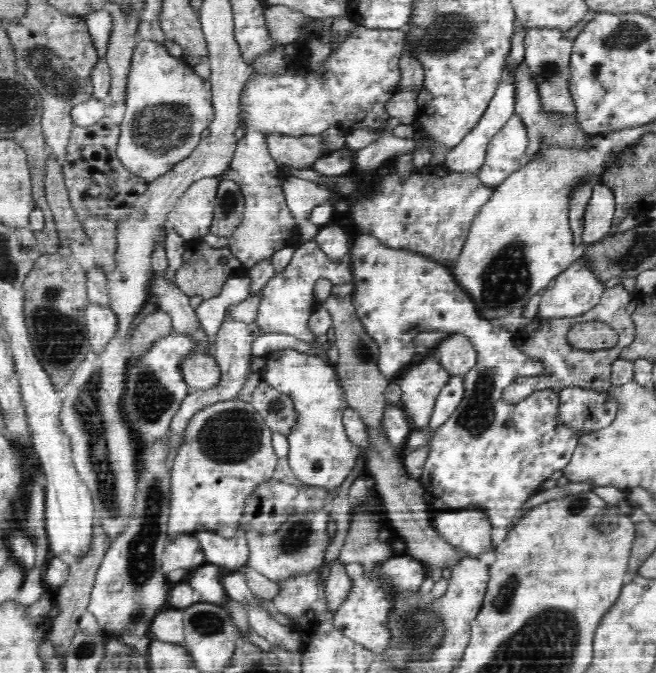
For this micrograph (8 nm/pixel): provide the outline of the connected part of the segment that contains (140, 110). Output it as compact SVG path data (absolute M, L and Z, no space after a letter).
M139 38L131 56L123 121L117 144L117 157L132 175L147 183L170 172L202 141L200 134L214 118L211 82L194 73L181 57L172 56L165 45Z

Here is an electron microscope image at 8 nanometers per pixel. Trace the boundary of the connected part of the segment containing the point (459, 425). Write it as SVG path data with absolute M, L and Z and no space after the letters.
M362 232L360 238L354 242L352 246L352 264L353 264L353 284L356 284L356 292L352 292L353 295L353 305L355 306L356 314L358 321L360 321L365 327L364 330L368 336L372 337L372 340L377 344L377 350L379 350L379 359L377 362L379 371L389 379L397 378L400 375L401 371L404 371L406 364L410 364L414 358L416 358L416 343L414 338L420 334L420 332L426 332L431 330L442 330L447 333L462 333L469 337L470 342L474 345L474 348L477 352L477 362L476 366L464 374L464 398L460 403L460 406L452 413L452 416L444 423L442 426L439 426L437 429L428 431L427 433L412 430L406 439L405 446L406 451L413 451L420 446L430 446L430 454L423 467L422 486L436 498L444 500L450 508L476 508L476 510L484 510L483 514L486 514L487 518L490 519L490 524L494 528L506 528L512 524L512 520L518 516L522 504L534 494L534 492L539 492L542 487L542 483L545 480L548 480L556 470L563 470L564 466L570 462L571 457L573 456L574 449L579 443L580 431L574 429L572 425L564 423L560 420L560 415L558 415L558 410L560 410L561 399L559 396L559 391L554 389L542 389L538 392L533 392L524 398L522 402L516 404L510 404L507 401L501 399L504 389L511 383L514 382L518 377L522 376L534 376L535 374L540 374L543 372L543 364L539 362L538 359L531 359L526 353L517 347L513 342L513 335L510 331L505 329L503 326L500 326L498 323L486 321L486 318L482 317L478 313L477 305L474 304L472 297L465 292L465 289L457 283L456 277L453 276L453 273L447 269L444 265L439 265L436 261L429 260L424 256L418 256L418 253L405 252L404 249L392 250L385 245L382 245L378 241L377 237L374 237L370 234Z

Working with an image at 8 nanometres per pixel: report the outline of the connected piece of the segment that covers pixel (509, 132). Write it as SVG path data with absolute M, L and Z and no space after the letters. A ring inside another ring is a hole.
M515 113L492 137L478 174L486 187L498 187L512 172L518 171L525 152L531 149L527 132L524 120Z

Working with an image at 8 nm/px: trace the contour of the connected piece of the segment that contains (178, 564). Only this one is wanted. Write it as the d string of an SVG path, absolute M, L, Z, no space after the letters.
M180 533L179 536L167 540L164 550L162 570L165 574L178 568L198 568L206 563L200 541L194 534Z

